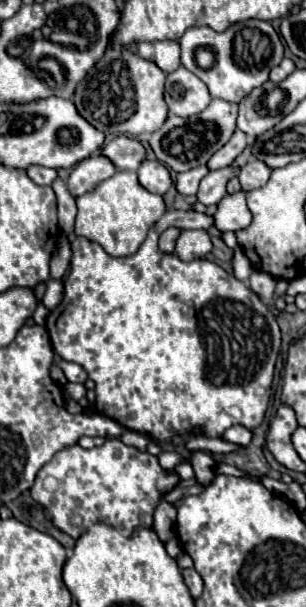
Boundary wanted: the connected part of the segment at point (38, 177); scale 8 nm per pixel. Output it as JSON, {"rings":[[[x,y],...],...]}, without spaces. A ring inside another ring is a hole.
{"rings":[[[29,166],[27,174],[35,184],[41,184],[41,186],[49,186],[57,178],[57,170],[43,168],[43,166]]]}

